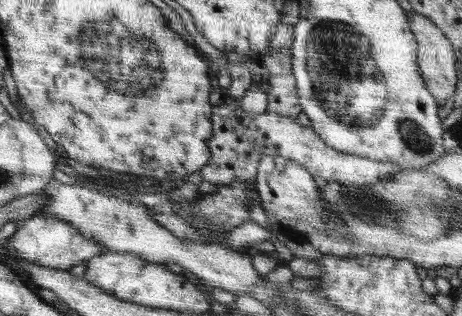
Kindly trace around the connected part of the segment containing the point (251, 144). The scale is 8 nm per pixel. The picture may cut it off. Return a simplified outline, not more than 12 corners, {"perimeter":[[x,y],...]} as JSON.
{"perimeter":[[213,89],[204,181],[255,185],[258,163],[281,156],[314,178],[370,185],[408,169],[349,155],[310,126],[248,115]]}

